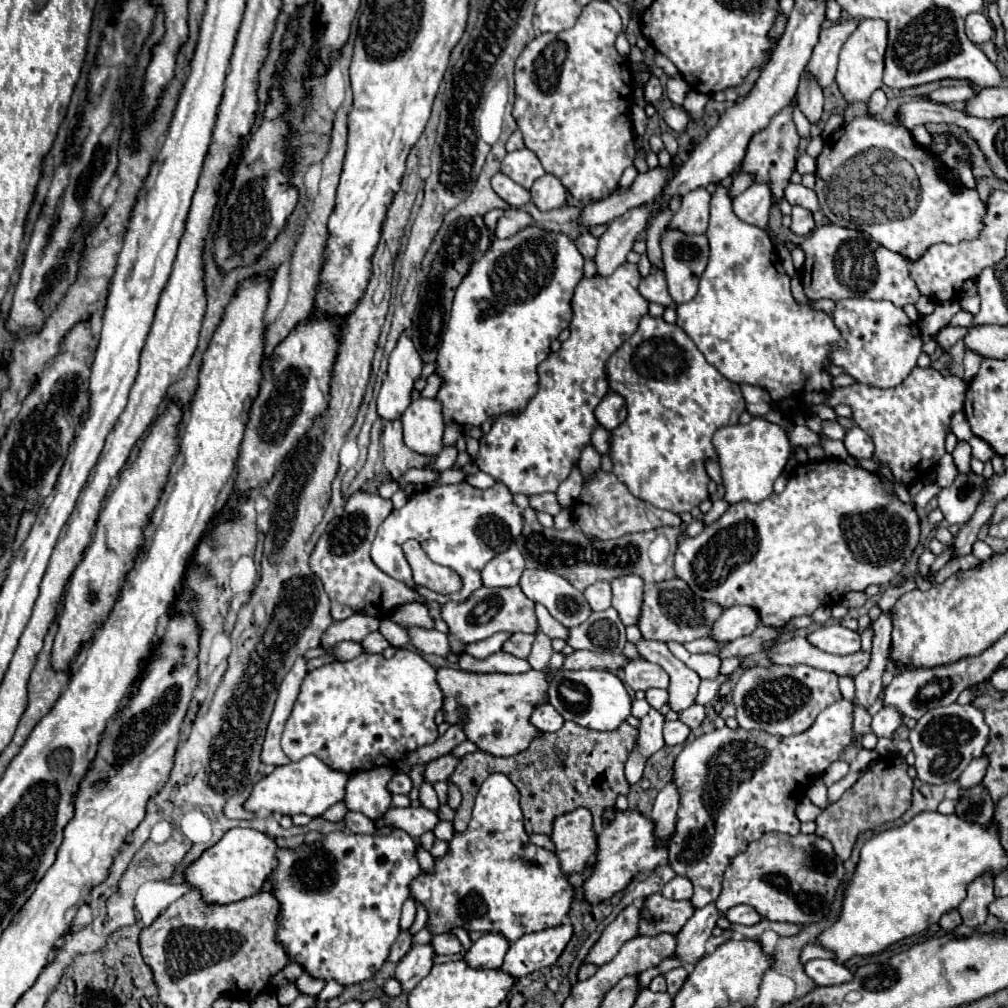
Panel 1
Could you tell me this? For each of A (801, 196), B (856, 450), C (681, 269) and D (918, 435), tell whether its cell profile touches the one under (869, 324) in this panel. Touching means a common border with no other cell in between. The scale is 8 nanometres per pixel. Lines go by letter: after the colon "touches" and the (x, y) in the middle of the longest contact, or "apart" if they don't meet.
A: apart
B: apart
C: apart
D: touches (887, 387)

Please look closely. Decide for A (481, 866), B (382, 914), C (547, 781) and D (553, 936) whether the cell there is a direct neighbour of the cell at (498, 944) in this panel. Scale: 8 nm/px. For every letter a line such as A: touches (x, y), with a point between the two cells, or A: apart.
A: touches (496, 932)
B: apart
C: apart
D: touches (505, 956)

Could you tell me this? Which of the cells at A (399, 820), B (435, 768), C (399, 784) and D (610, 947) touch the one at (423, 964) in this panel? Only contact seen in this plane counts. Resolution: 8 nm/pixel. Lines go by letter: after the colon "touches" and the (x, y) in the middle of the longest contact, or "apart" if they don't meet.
A: apart
B: apart
C: apart
D: apart

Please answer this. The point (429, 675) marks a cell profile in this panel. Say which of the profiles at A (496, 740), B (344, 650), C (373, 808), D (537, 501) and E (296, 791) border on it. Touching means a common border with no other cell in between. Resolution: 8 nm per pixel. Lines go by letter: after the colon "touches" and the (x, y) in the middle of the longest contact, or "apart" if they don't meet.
A: touches (440, 688)
B: touches (350, 658)
C: touches (372, 768)
D: apart
E: touches (323, 762)

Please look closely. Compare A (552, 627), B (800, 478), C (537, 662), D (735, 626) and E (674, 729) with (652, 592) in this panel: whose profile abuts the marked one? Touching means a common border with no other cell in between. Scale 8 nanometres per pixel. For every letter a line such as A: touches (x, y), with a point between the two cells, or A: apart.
A: apart
B: touches (697, 595)
C: apart
D: touches (715, 622)
E: apart

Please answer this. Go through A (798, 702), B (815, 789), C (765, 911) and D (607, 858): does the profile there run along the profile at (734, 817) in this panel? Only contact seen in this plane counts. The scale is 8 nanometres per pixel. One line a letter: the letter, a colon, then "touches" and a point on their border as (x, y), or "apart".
A: touches (790, 734)
B: touches (811, 783)
C: touches (746, 850)
D: touches (667, 850)

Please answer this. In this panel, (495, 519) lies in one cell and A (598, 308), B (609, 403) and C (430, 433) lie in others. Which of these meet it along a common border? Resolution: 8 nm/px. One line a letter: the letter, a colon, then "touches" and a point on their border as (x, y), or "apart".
A: touches (505, 486)
B: apart
C: apart

